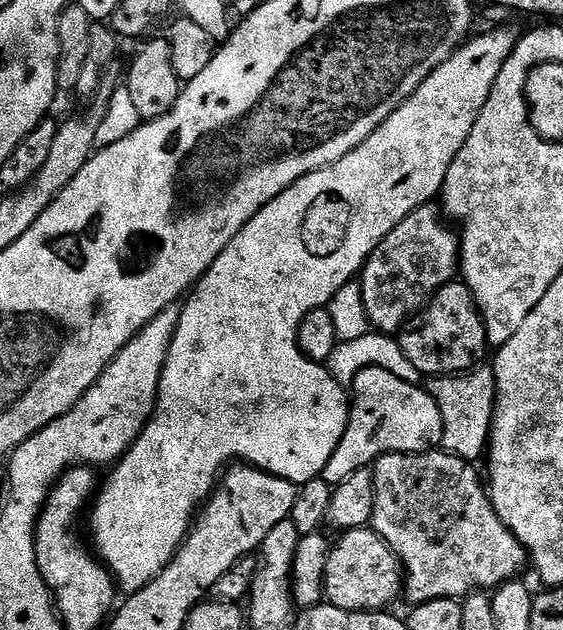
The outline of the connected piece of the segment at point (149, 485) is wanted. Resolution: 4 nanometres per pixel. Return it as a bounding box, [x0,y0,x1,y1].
[88,26,519,594]

